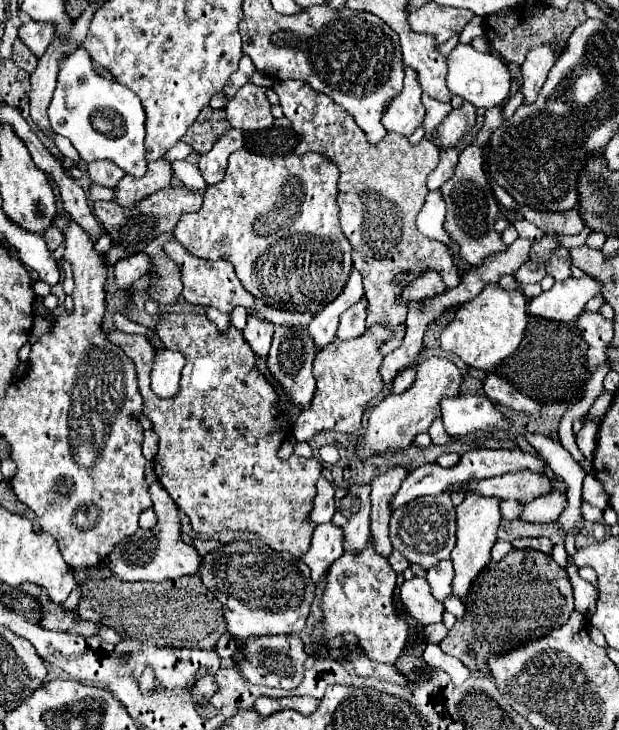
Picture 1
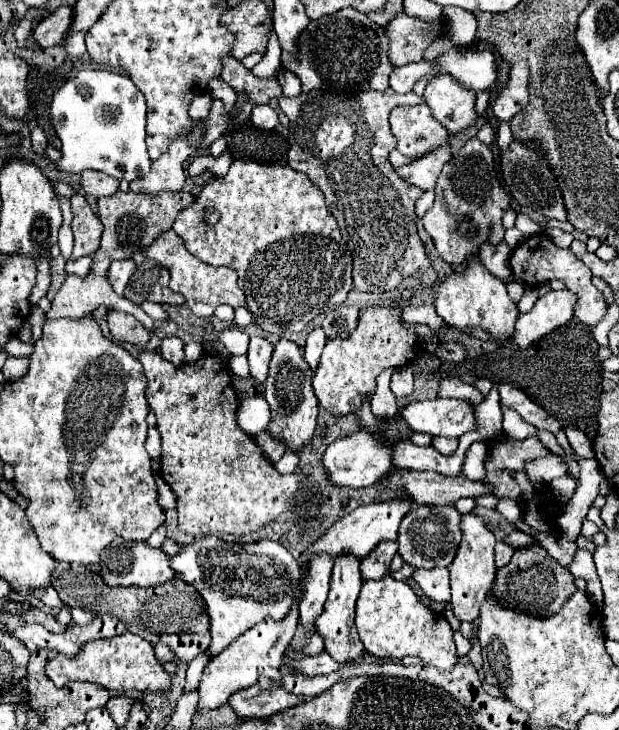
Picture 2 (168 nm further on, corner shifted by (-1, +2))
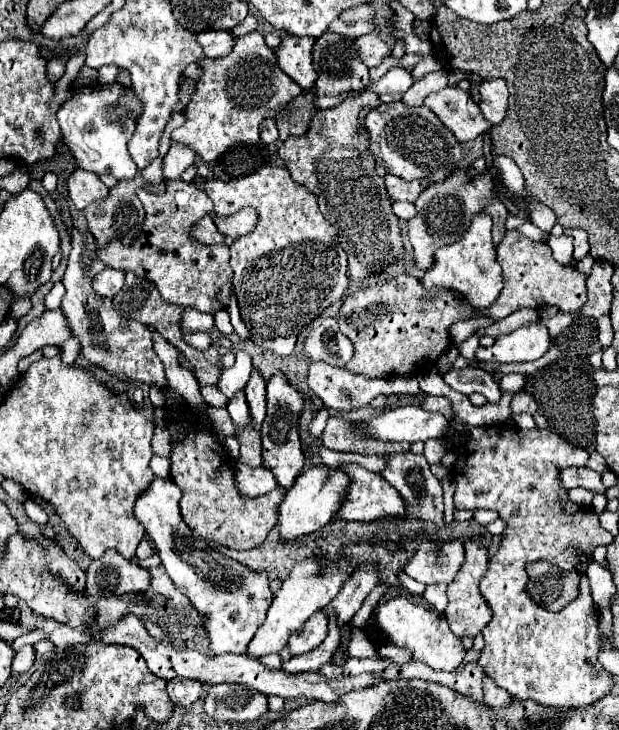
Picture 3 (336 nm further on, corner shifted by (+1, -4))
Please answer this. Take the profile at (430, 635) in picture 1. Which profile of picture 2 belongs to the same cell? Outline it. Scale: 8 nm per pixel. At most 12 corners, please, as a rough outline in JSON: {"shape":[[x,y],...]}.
{"shape":[[454,631],[459,656],[466,656],[471,642],[460,631]]}

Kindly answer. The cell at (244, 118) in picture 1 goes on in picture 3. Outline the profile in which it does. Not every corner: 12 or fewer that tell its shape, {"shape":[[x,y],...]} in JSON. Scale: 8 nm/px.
{"shape":[[273,120],[261,124],[263,144],[275,144],[279,132]]}

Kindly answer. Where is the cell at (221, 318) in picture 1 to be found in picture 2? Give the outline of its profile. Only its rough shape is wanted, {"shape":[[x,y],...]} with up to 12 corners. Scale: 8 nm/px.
{"shape":[[225,328],[217,340],[239,356],[247,352],[249,334],[241,328]]}

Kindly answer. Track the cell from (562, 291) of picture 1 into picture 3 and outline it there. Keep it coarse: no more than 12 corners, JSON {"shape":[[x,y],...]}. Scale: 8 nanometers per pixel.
{"shape":[[541,322],[479,346],[481,362],[531,362],[551,346]]}

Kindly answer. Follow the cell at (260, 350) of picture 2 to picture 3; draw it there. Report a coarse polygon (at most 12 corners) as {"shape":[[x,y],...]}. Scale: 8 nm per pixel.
{"shape":[[257,370],[245,388],[251,426],[265,418],[265,380]]}

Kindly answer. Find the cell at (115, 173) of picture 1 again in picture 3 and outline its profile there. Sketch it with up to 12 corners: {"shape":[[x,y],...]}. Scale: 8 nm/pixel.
{"shape":[[81,168],[69,176],[67,190],[77,210],[105,198],[109,188]]}

